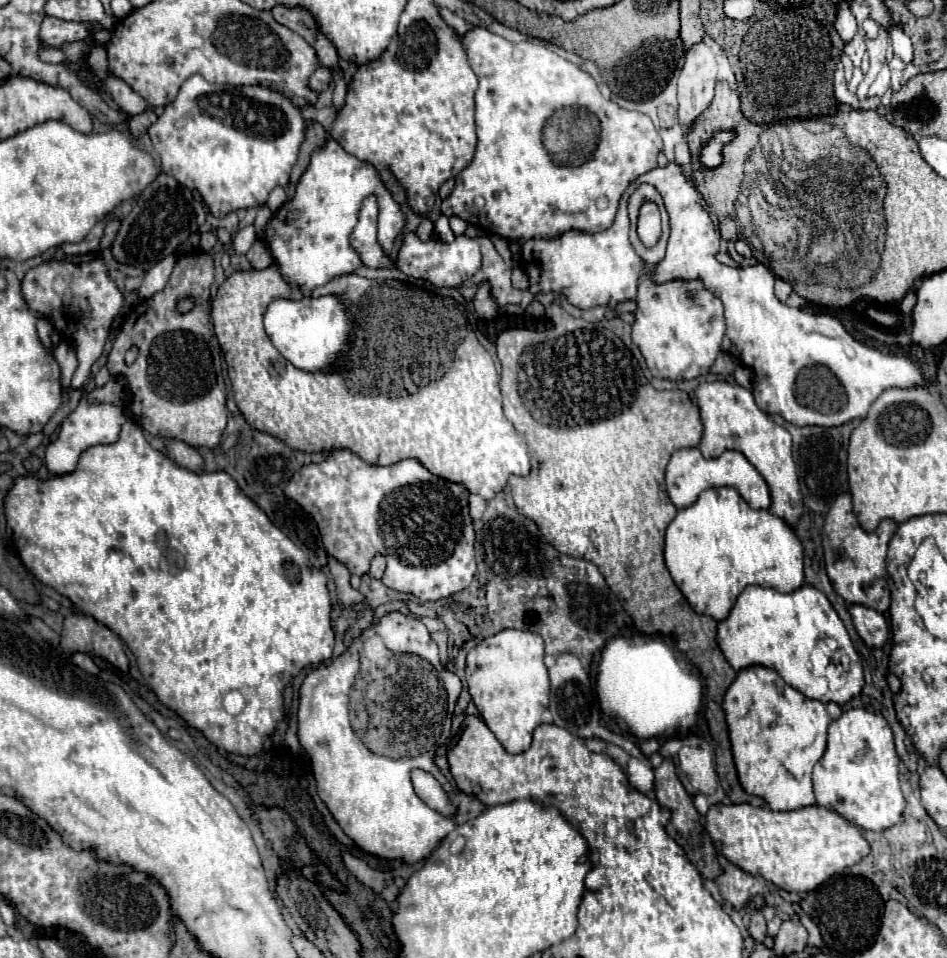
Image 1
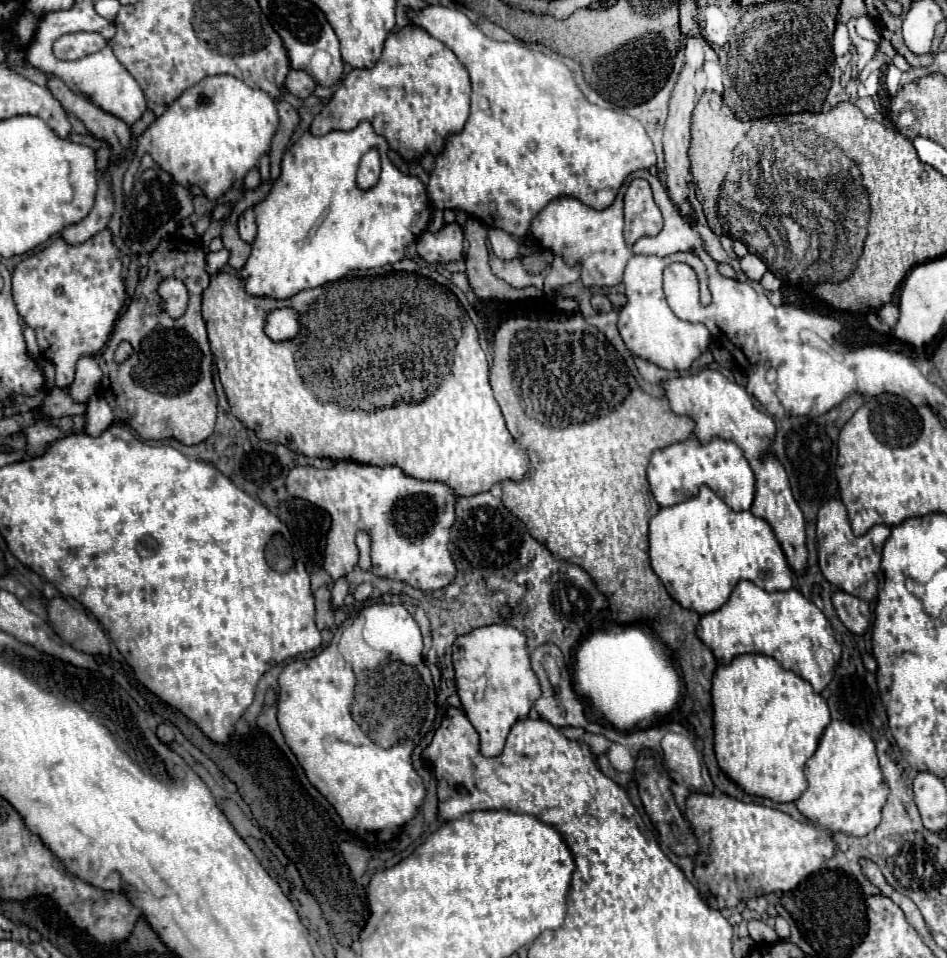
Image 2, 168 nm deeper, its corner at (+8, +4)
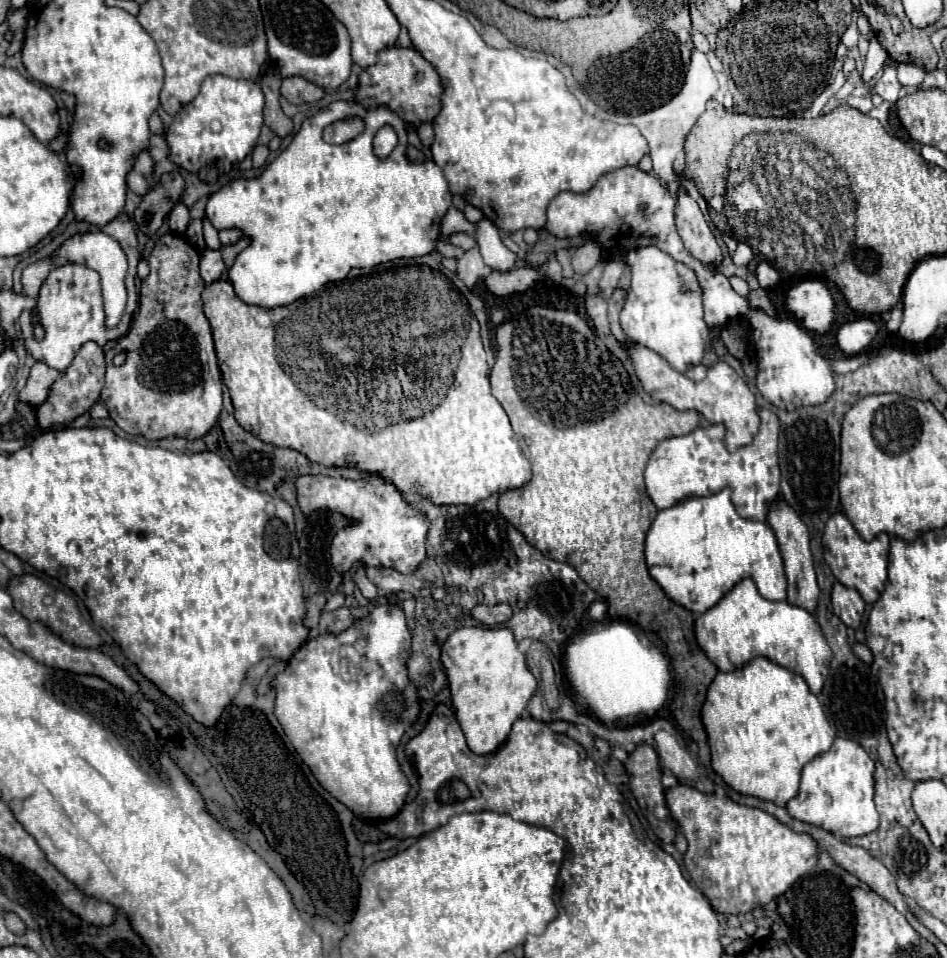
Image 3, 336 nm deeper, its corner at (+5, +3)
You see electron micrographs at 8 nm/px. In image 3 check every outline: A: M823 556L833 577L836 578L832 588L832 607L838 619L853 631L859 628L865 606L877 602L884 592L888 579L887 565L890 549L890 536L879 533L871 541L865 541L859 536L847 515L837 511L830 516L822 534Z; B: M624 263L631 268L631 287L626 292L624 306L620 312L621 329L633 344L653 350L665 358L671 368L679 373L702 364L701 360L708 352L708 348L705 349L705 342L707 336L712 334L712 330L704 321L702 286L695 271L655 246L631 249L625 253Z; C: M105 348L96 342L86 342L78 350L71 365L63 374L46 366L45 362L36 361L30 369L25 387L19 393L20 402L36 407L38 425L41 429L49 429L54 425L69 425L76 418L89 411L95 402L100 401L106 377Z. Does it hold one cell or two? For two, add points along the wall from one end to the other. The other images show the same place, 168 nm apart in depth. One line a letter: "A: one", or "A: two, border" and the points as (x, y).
A: two, border (836, 581), (840, 581), (844, 585), (853, 588), (866, 604)
B: one
C: two, border (61, 374), (50, 386), (46, 399), (36, 407)

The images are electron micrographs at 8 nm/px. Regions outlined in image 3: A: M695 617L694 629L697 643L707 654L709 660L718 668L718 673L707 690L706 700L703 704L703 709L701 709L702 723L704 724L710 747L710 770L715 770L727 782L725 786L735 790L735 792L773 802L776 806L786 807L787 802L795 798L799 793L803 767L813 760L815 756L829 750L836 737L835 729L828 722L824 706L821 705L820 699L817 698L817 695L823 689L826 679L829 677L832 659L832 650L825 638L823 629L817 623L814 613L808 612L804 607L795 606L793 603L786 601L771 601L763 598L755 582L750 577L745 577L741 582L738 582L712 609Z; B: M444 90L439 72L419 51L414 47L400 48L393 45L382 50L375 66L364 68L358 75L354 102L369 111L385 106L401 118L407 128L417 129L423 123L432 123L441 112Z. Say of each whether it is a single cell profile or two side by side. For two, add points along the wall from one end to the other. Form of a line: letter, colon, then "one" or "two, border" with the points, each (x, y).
A: two, border (718, 671), (732, 670), (753, 657), (763, 655), (798, 673), (816, 695)
B: one

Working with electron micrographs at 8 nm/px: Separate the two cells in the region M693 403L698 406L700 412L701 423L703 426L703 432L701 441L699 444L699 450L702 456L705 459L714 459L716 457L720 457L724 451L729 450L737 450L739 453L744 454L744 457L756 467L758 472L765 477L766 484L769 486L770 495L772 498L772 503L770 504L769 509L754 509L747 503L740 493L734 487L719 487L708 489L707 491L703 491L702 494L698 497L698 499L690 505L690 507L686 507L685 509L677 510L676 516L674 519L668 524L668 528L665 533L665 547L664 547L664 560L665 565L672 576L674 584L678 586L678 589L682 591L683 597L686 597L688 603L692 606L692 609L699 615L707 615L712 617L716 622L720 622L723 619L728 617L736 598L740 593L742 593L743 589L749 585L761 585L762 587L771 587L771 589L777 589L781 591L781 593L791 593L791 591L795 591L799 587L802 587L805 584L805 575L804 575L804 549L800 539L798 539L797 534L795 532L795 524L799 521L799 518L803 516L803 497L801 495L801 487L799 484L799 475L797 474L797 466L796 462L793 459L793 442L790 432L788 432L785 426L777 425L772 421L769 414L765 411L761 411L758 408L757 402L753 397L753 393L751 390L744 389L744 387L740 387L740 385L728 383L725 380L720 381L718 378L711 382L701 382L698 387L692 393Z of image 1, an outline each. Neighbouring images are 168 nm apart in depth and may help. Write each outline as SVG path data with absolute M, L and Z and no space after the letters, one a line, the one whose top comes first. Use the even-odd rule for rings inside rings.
M718 378L711 382L701 382L692 393L693 403L698 406L703 432L699 444L699 450L705 459L720 457L724 451L737 450L756 467L758 472L765 477L769 486L772 503L769 510L777 517L785 519L789 525L795 526L799 518L803 516L803 497L797 474L796 462L793 459L793 442L790 432L785 426L777 425L769 414L758 408L757 402L751 390L744 389L740 385L728 383Z
M734 487L703 491L693 505L677 510L666 529L664 560L674 584L692 609L699 615L712 617L716 622L728 617L736 598L746 586L761 585L781 593L791 593L805 584L804 549L795 528L769 509L751 507Z

